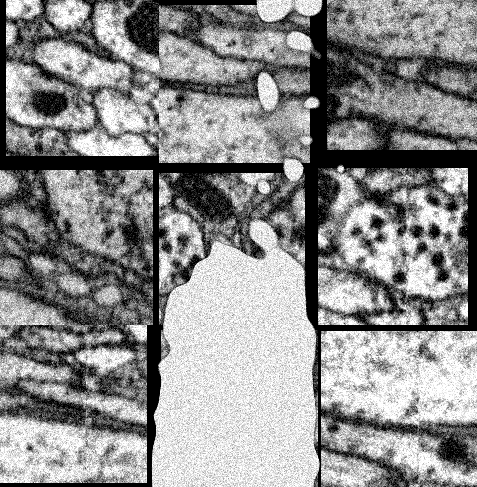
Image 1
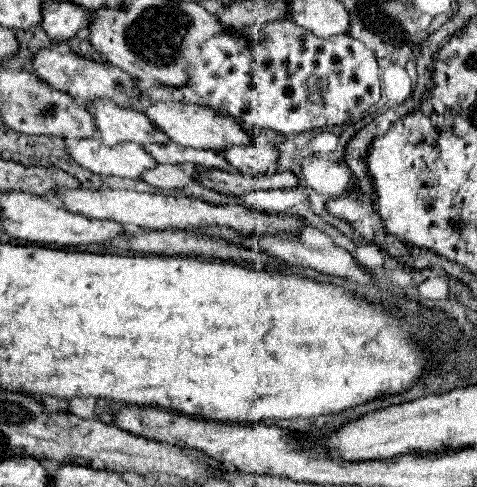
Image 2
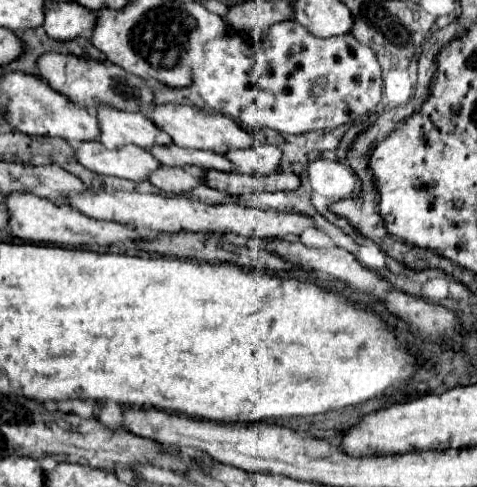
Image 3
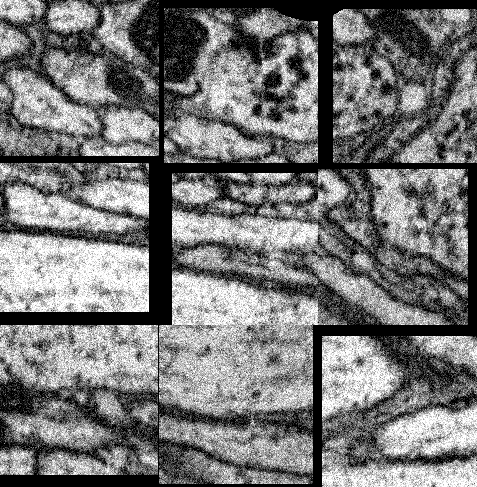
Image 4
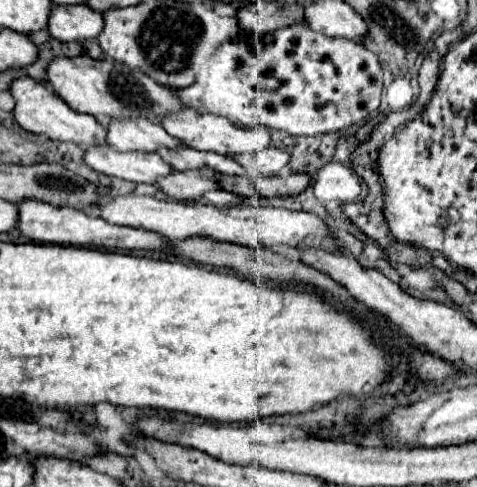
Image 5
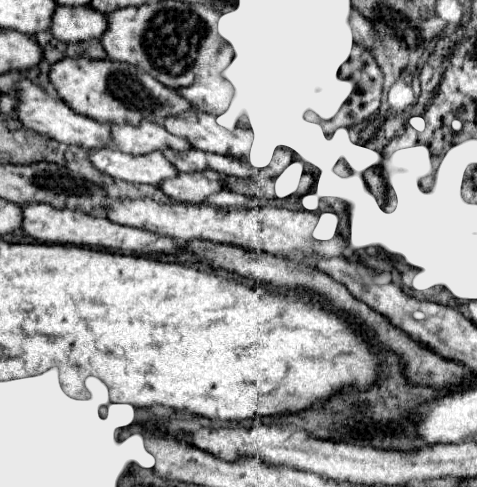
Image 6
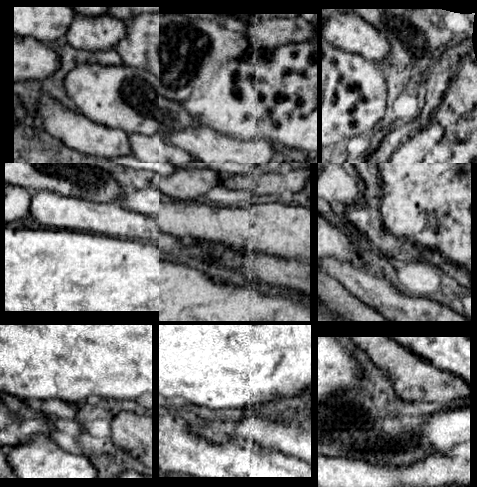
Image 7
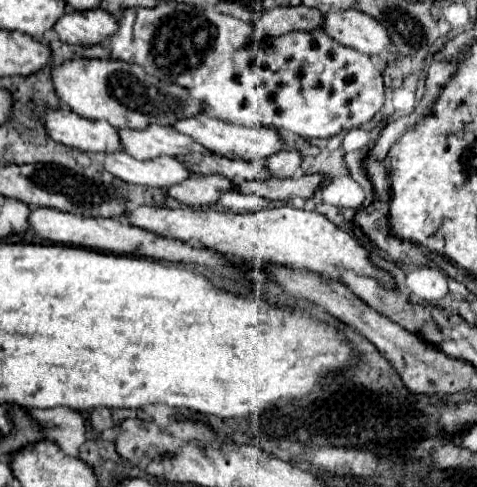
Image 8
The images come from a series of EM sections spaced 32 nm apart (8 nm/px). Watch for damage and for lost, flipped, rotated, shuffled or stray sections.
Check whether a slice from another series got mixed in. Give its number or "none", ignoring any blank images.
none

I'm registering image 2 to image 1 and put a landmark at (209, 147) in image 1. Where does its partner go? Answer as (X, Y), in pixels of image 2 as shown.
(59, 305)

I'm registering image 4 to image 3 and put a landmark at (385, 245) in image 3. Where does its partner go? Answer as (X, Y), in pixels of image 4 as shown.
(375, 251)

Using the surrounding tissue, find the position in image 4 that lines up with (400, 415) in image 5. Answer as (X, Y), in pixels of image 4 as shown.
(404, 426)

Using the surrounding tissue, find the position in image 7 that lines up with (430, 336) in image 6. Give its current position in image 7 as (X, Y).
(423, 348)

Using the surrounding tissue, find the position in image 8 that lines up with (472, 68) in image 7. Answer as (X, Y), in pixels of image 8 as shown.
(468, 60)

